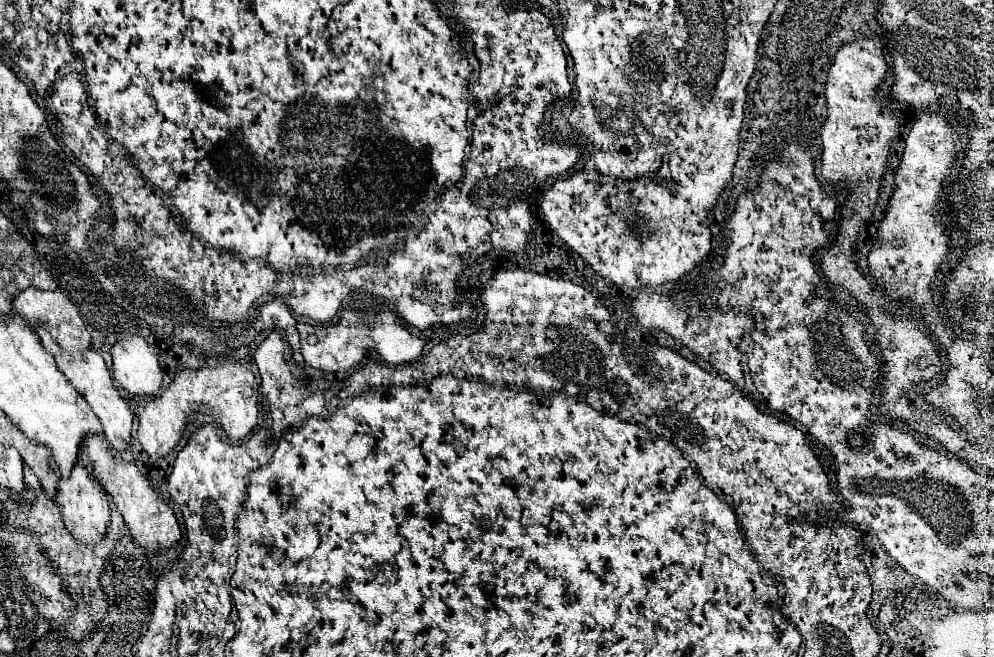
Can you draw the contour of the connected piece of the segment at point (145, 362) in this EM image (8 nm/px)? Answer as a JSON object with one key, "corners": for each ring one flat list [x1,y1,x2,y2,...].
{"corners":[[125,337,113,345,113,377,131,395,157,395,163,371,155,349,143,337]]}

